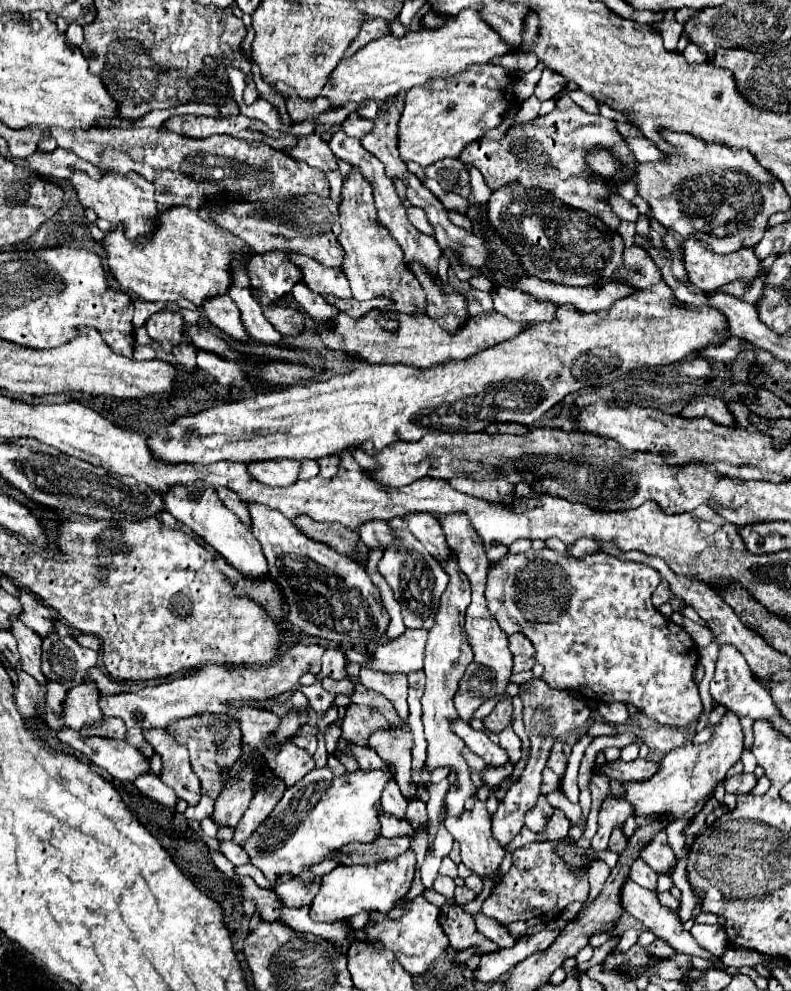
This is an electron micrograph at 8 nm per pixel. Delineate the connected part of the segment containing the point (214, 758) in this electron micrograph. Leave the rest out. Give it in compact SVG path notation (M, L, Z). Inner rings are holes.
M199 713L199 715L187 717L187 719L177 719L165 731L171 731L171 735L175 735L175 741L183 743L183 747L187 747L191 767L201 781L201 795L209 795L211 799L217 799L223 789L225 775L231 771L231 767L243 753L239 721L231 719L231 715L227 715L227 713L219 713L219 715Z

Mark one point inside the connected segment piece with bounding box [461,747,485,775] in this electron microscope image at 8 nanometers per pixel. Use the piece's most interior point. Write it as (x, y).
(475, 762)

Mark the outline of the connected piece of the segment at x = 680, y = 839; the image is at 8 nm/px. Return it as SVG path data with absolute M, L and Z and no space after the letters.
M713 791L705 797L705 799L701 799L691 811L687 811L683 817L679 817L679 819L675 819L673 823L669 823L667 825L667 829L665 829L665 833L667 833L667 839L669 839L669 845L671 845L671 849L675 851L675 855L677 855L677 859L681 857L681 851L683 851L683 843L685 843L685 835L683 835L683 829L687 827L687 823L705 807L705 803L709 801L713 797Z

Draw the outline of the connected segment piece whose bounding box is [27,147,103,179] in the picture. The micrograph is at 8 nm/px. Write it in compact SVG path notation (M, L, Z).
M57 147L53 153L35 151L27 159L27 165L33 173L39 173L45 177L59 177L59 179L69 179L71 171L85 171L87 175L91 175L95 179L99 175L103 175L103 169L91 165L89 161L83 161L73 151L61 149L61 147Z

